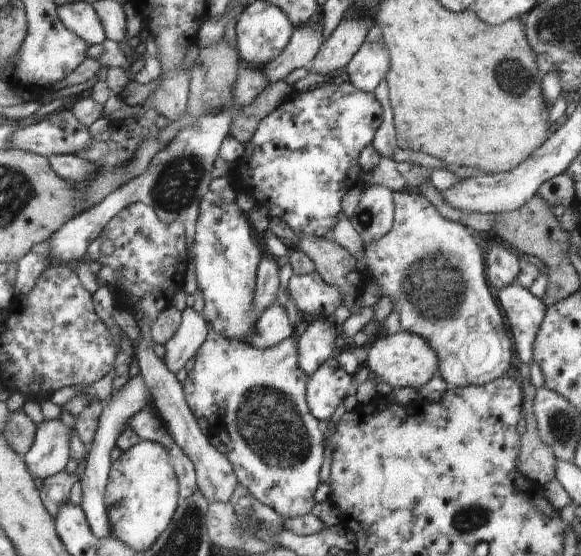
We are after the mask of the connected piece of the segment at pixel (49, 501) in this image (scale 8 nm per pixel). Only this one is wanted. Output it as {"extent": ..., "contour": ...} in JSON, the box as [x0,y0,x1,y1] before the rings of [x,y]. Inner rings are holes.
{"extent":[38,471,79,520],"contour":[[[62,471],[38,483],[42,504],[53,520],[56,519],[56,515],[58,515],[58,511],[60,511],[60,505],[69,502],[69,492],[71,491],[70,483],[78,481],[79,479],[76,477],[76,473],[70,476],[66,471]]]}

